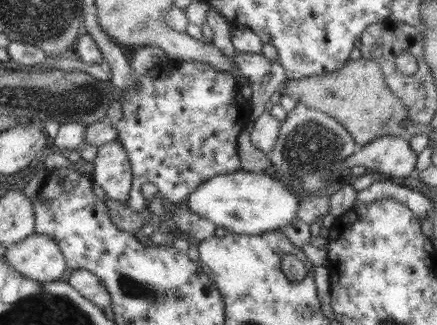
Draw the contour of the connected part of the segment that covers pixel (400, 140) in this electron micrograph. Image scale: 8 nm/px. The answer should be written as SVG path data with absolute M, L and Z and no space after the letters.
M382 136L363 145L359 151L336 162L336 167L344 174L354 165L378 171L396 178L412 179L418 161L418 154L412 150L410 142L402 136Z

